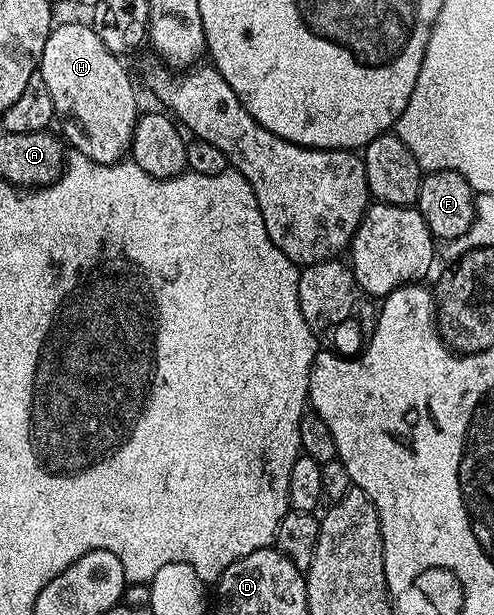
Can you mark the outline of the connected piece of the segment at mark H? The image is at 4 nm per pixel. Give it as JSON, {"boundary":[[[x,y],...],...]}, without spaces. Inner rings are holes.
{"boundary":[[[58,22],[47,37],[47,45],[43,45],[43,57],[39,74],[47,81],[47,89],[51,93],[53,114],[56,122],[61,122],[60,134],[67,140],[72,150],[83,153],[96,163],[119,163],[126,158],[133,129],[137,124],[139,108],[137,108],[137,91],[133,88],[133,79],[124,67],[122,60],[99,37],[95,37],[92,26],[85,23]]]}

